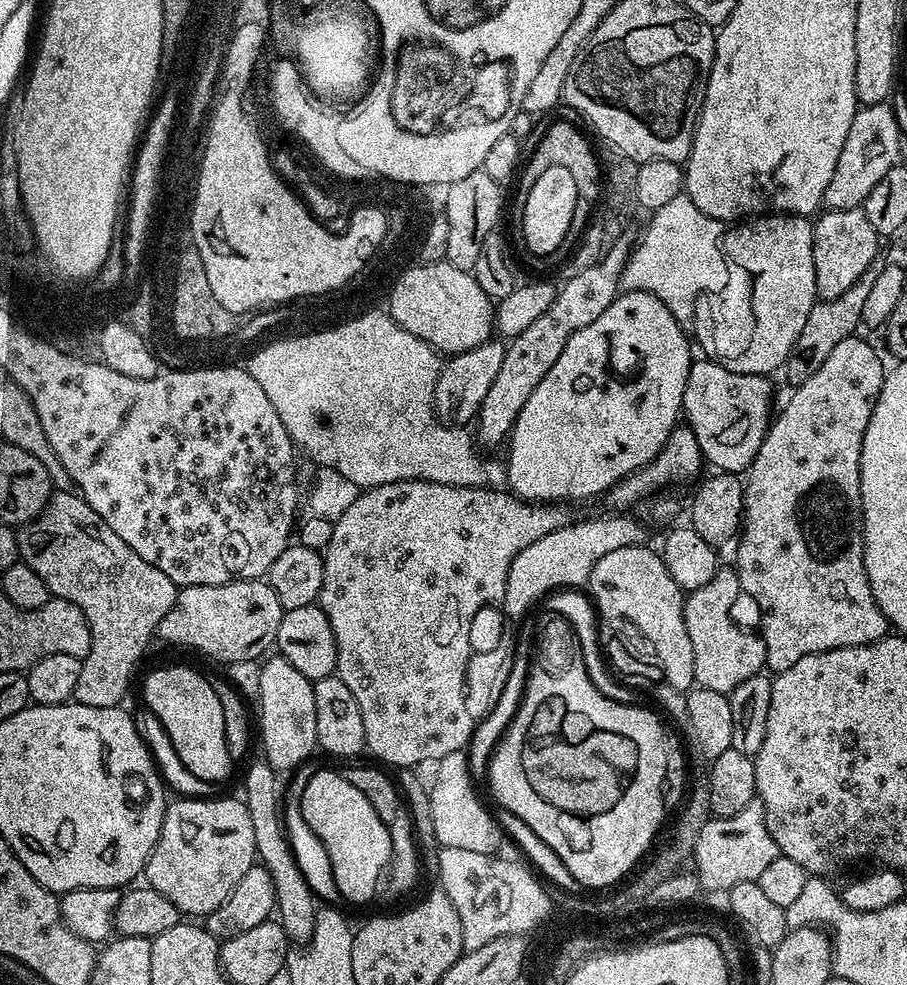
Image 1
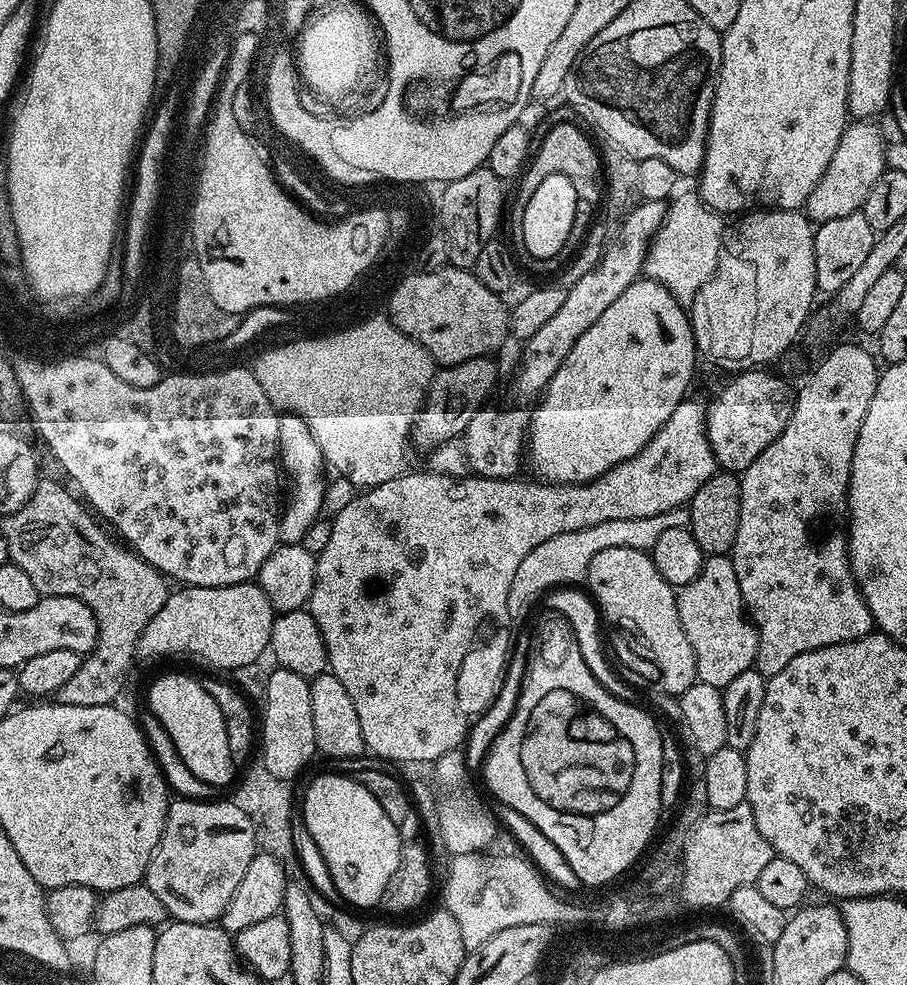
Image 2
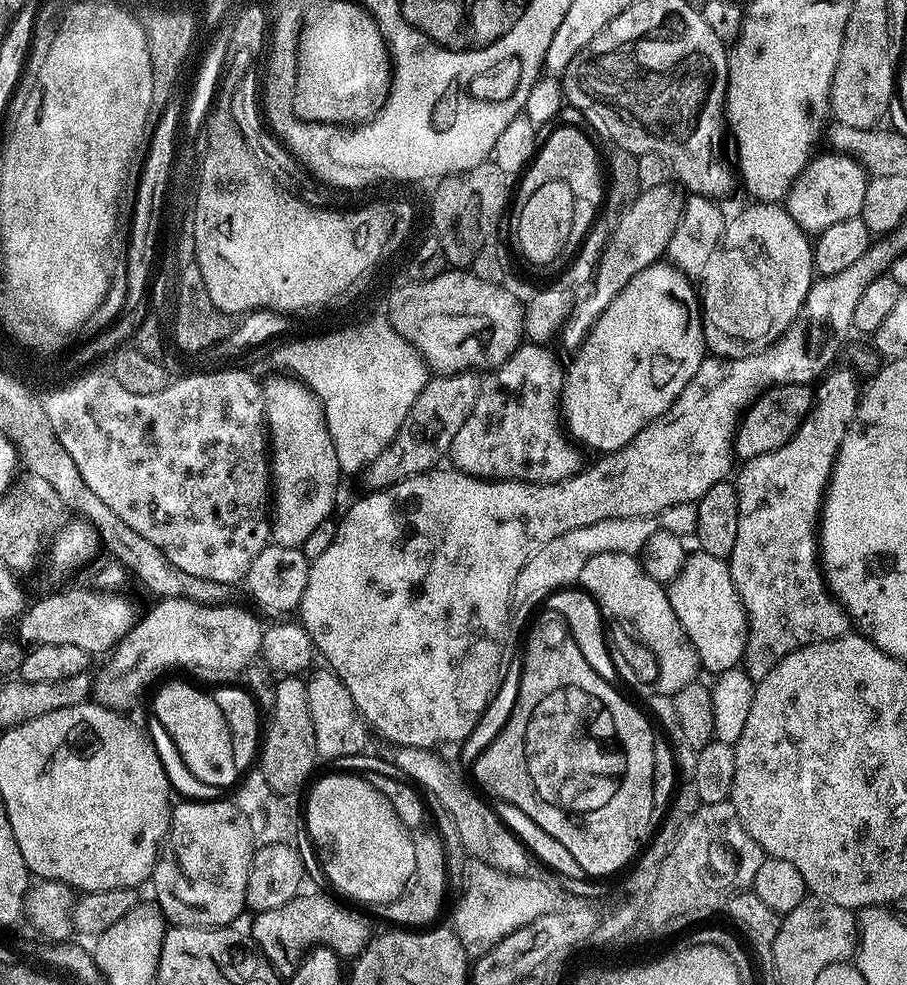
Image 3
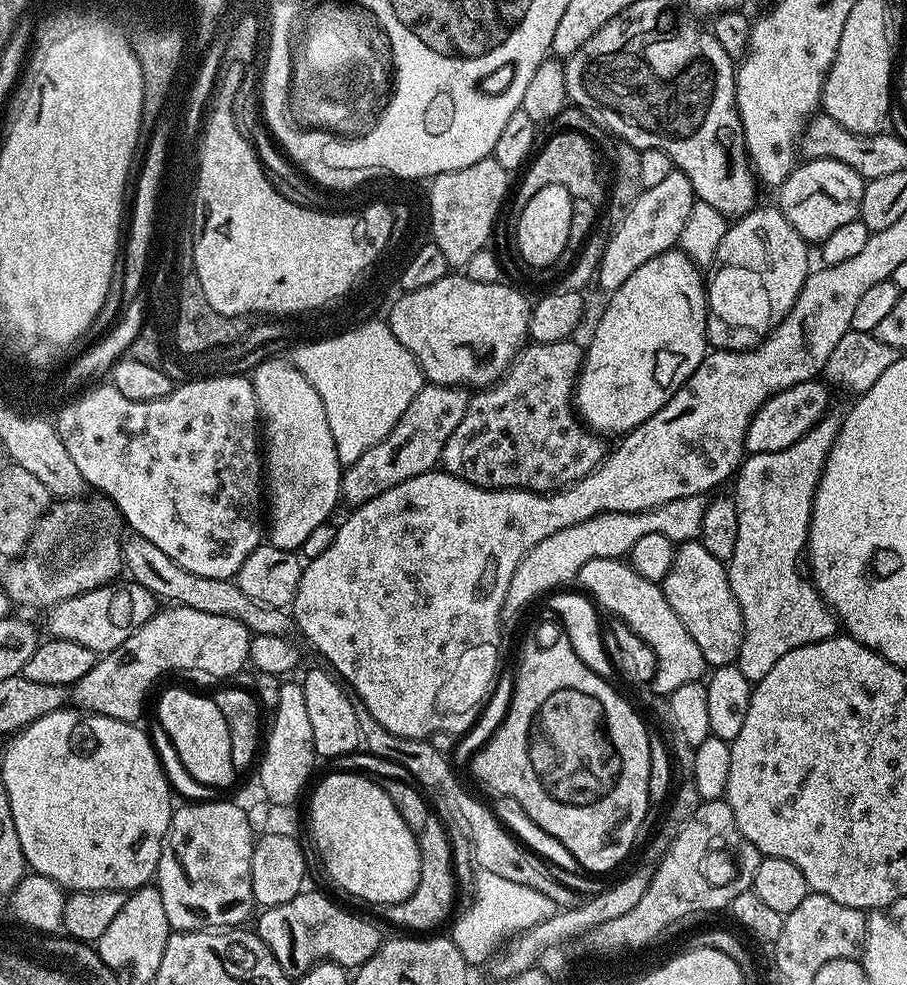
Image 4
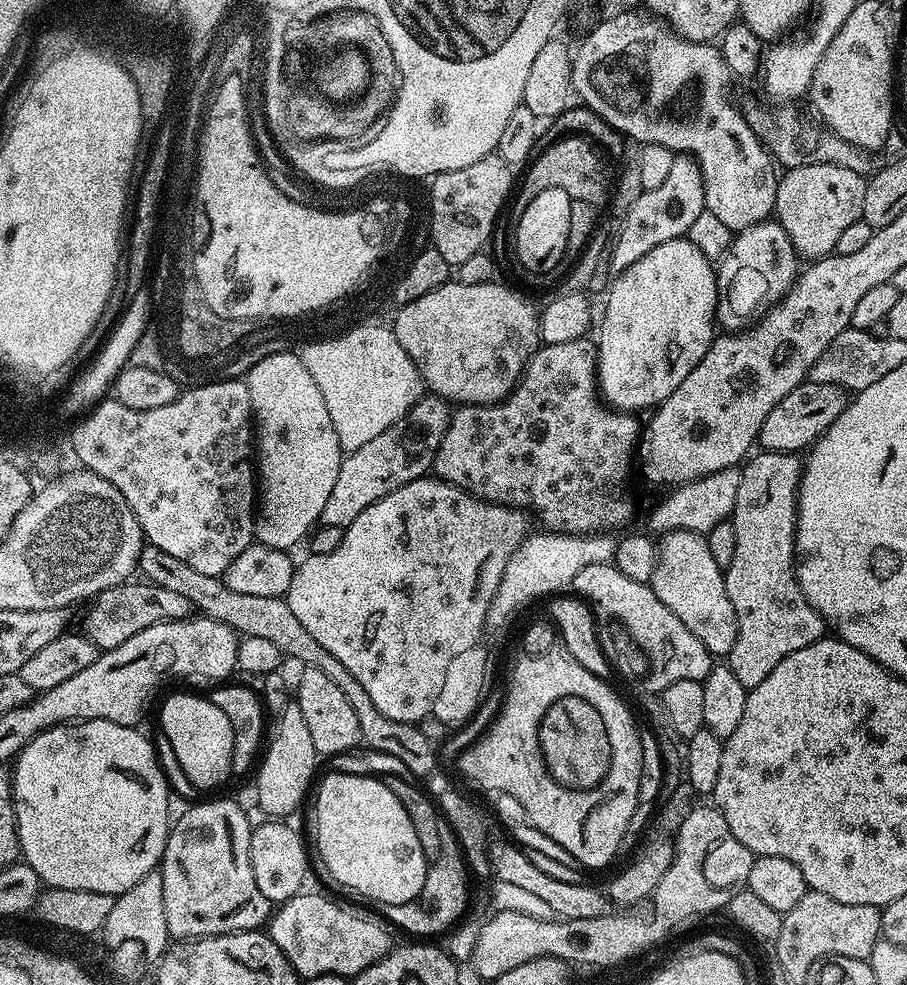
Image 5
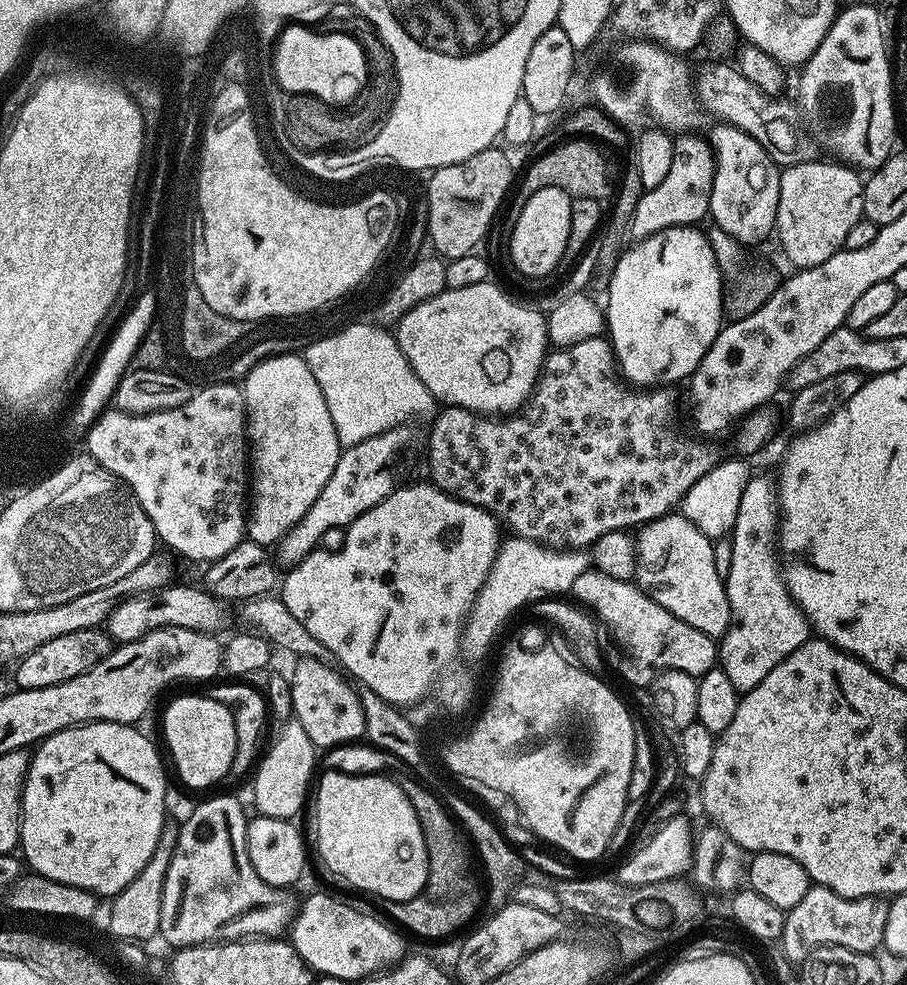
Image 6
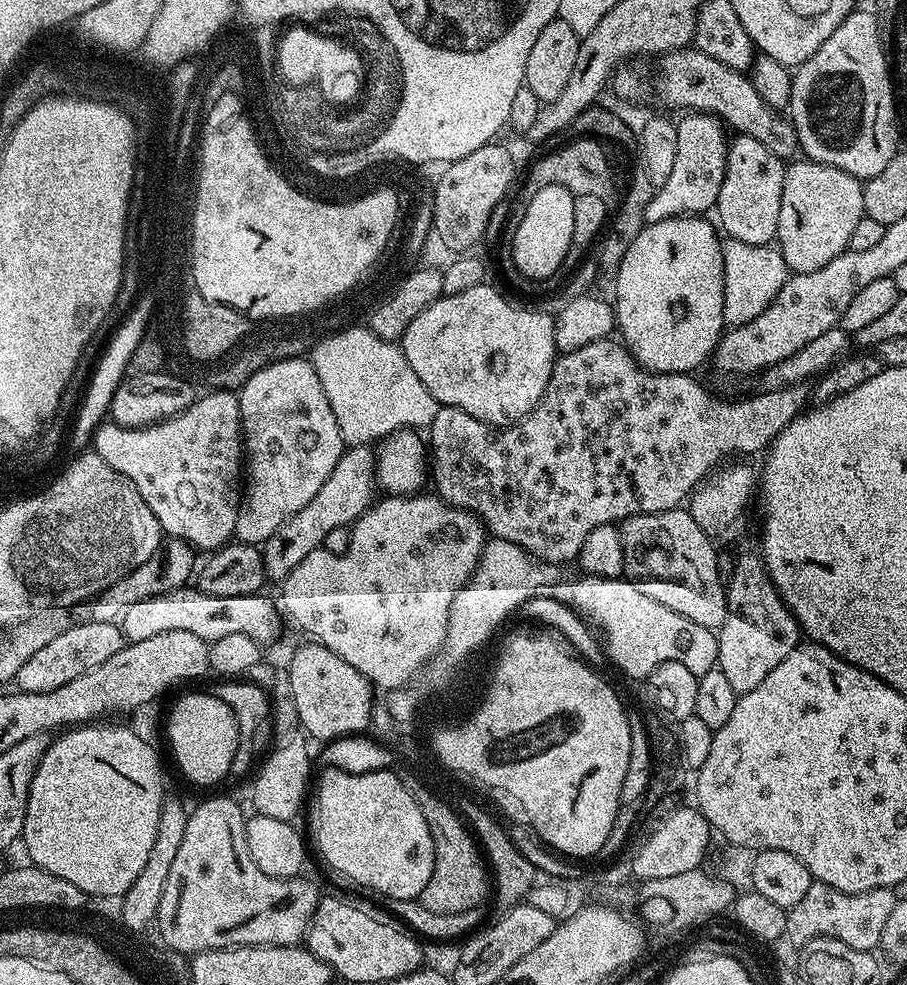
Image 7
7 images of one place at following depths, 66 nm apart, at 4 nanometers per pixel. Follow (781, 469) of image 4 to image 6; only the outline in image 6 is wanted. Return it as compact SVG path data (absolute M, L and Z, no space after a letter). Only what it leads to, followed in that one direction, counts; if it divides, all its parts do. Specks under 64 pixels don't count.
M753 475L742 490L738 518L730 533L733 553L730 574L724 589L730 602L732 621L718 644L718 667L730 678L737 692L754 690L778 662L798 650L810 638L810 625L796 599L788 593L785 573L780 573L776 557L778 529L782 509L778 503L778 488L768 476Z

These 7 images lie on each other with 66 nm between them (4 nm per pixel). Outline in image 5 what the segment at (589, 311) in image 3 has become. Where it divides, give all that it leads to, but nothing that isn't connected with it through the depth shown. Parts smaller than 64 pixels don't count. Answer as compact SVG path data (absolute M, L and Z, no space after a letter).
M677 154L662 186L644 190L638 202L634 202L634 206L630 206L630 210L622 217L621 224L624 225L621 226L620 233L614 236L610 248L613 273L624 272L631 264L638 262L642 254L650 254L654 246L662 246L662 242L687 237L690 226L694 226L694 218L698 218L698 214L705 210L704 179L700 164L692 156Z

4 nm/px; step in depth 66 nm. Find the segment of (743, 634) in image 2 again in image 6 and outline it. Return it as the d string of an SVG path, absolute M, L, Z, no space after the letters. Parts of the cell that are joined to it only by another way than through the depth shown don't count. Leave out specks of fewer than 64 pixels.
M679 514L659 516L657 520L651 520L639 529L635 541L639 587L648 593L650 599L658 602L658 606L670 610L674 618L682 618L686 626L702 630L702 634L706 634L714 641L723 638L732 621L732 615L728 595L724 589L725 580L718 576L717 567L714 566L713 541L709 540L706 534L702 534L702 530L694 526L694 522Z

